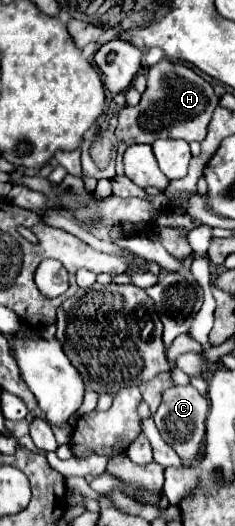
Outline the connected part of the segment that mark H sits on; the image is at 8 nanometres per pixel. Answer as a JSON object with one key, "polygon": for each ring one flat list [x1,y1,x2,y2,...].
{"polygon":[[161,59,157,65,149,69,147,89,135,107,123,107,119,111,119,125,115,129,119,149,117,149,117,175,123,175,123,153,127,147,135,143,153,143,157,139,183,139,203,141,207,135,207,125,215,107,219,105,219,97,213,93,211,83,199,77,191,67,171,63,169,59]]}

